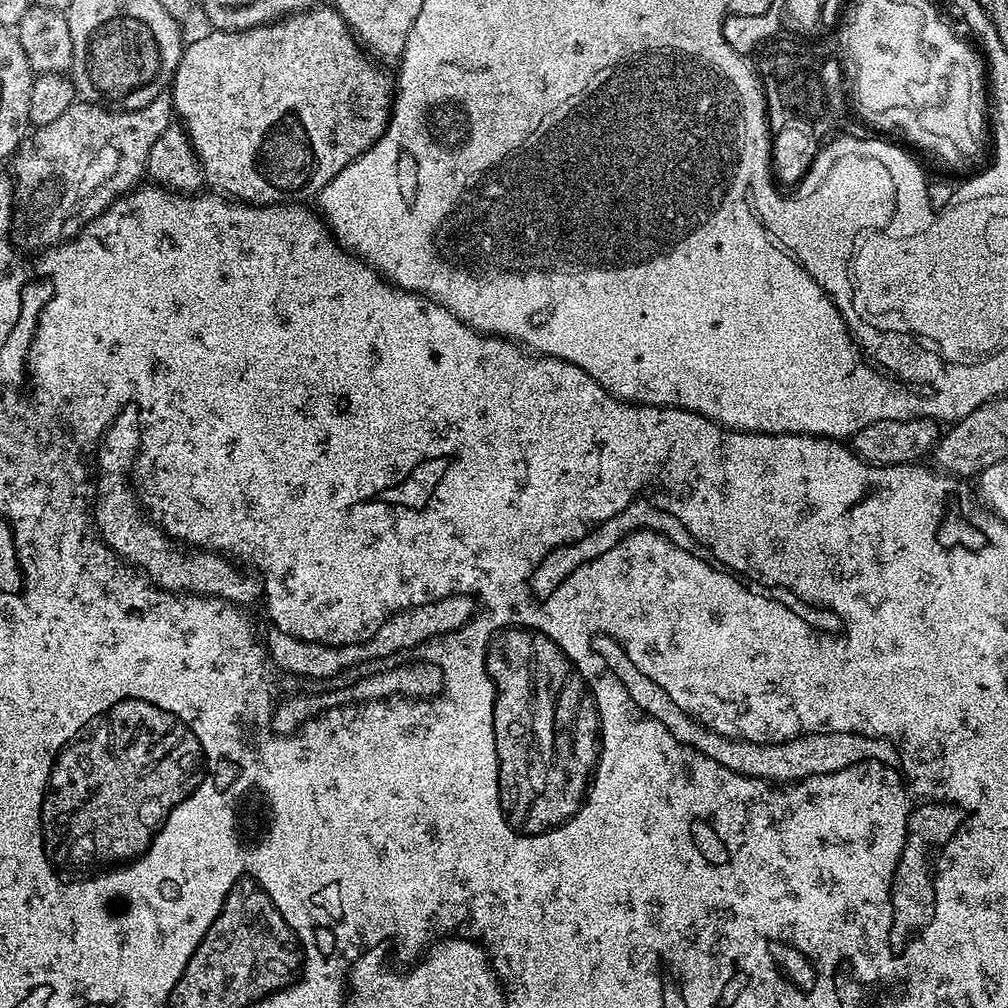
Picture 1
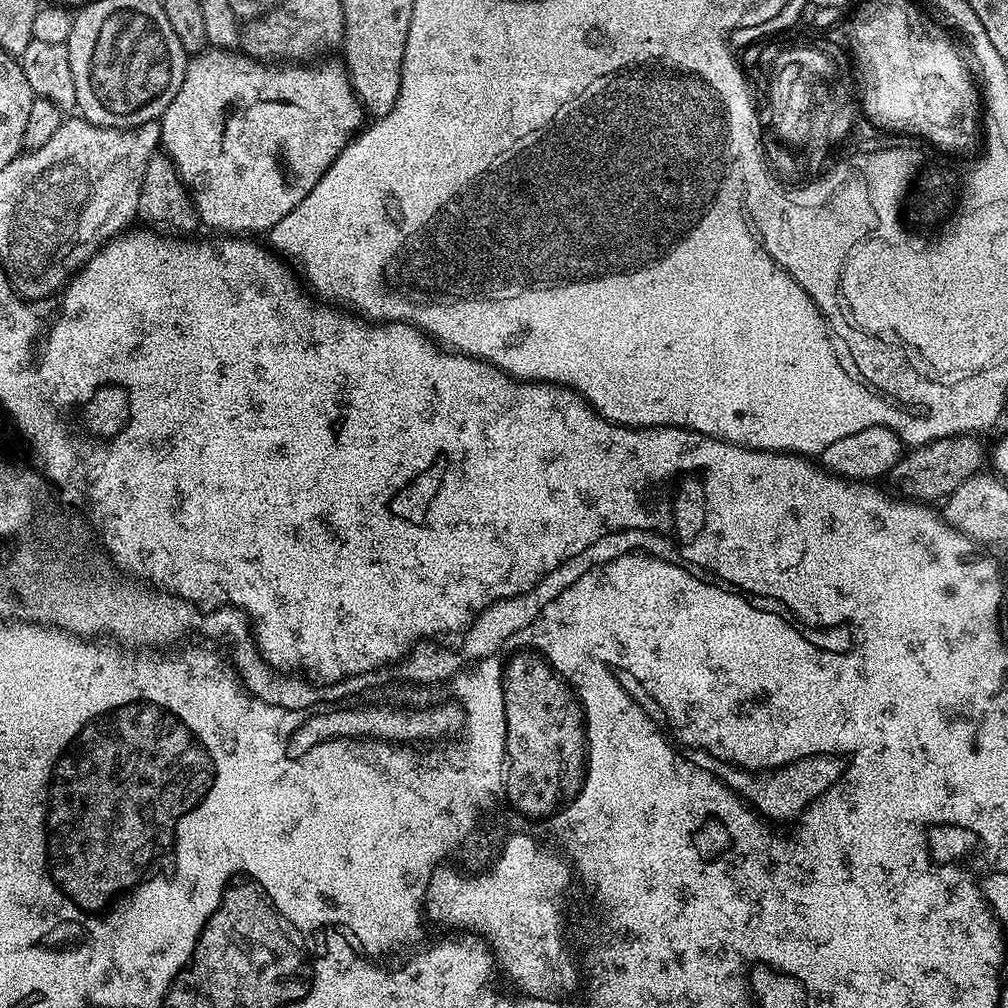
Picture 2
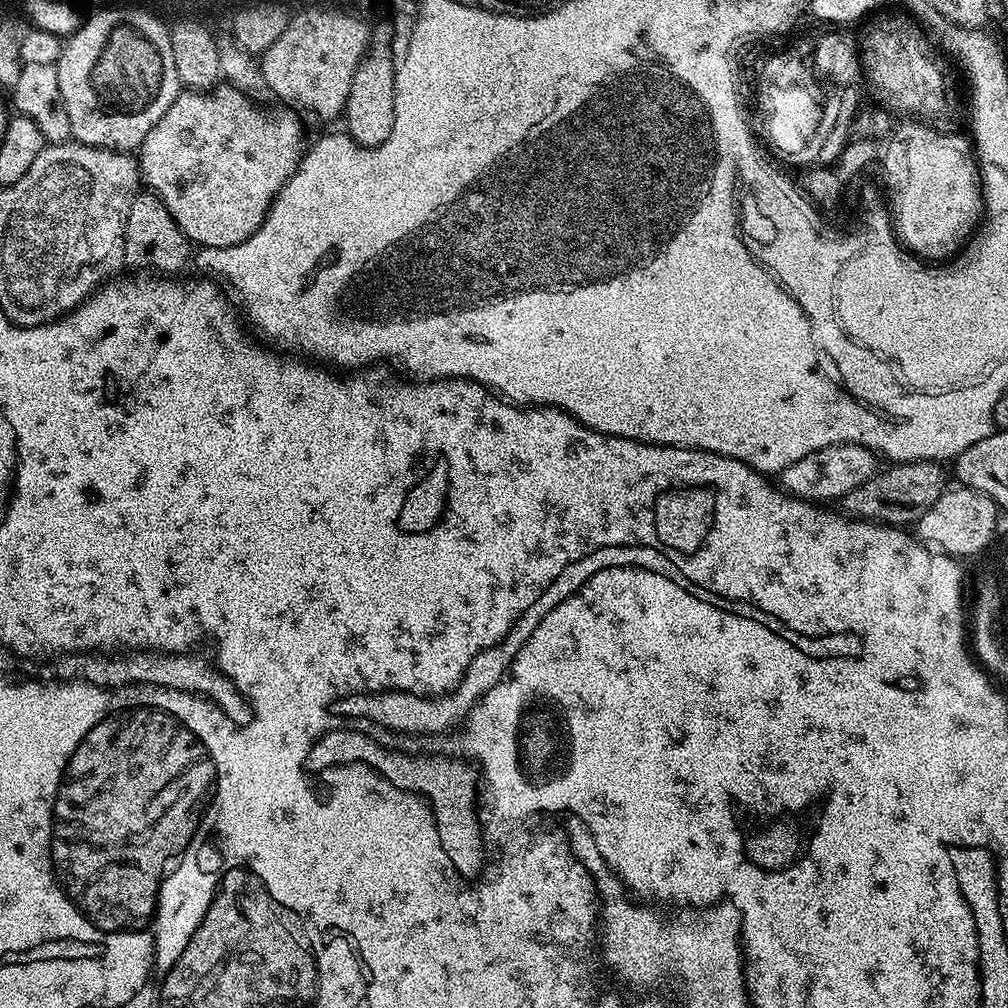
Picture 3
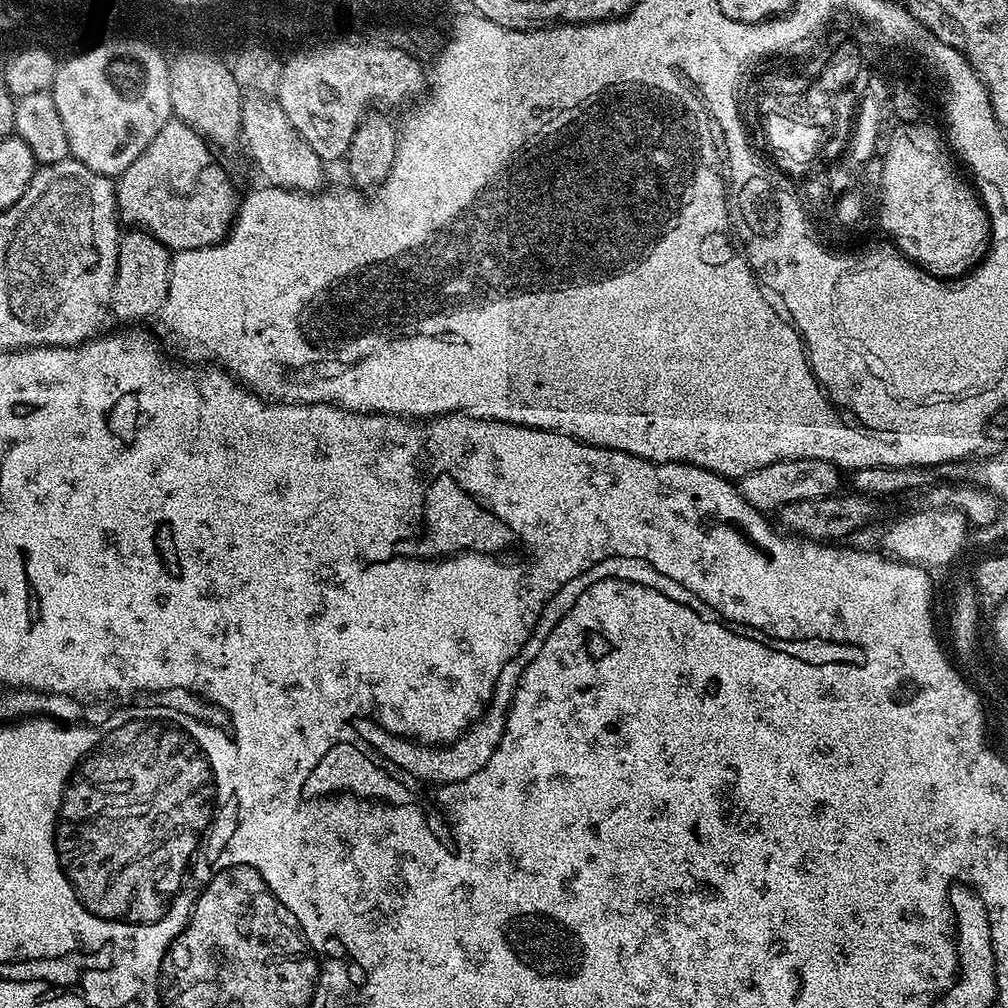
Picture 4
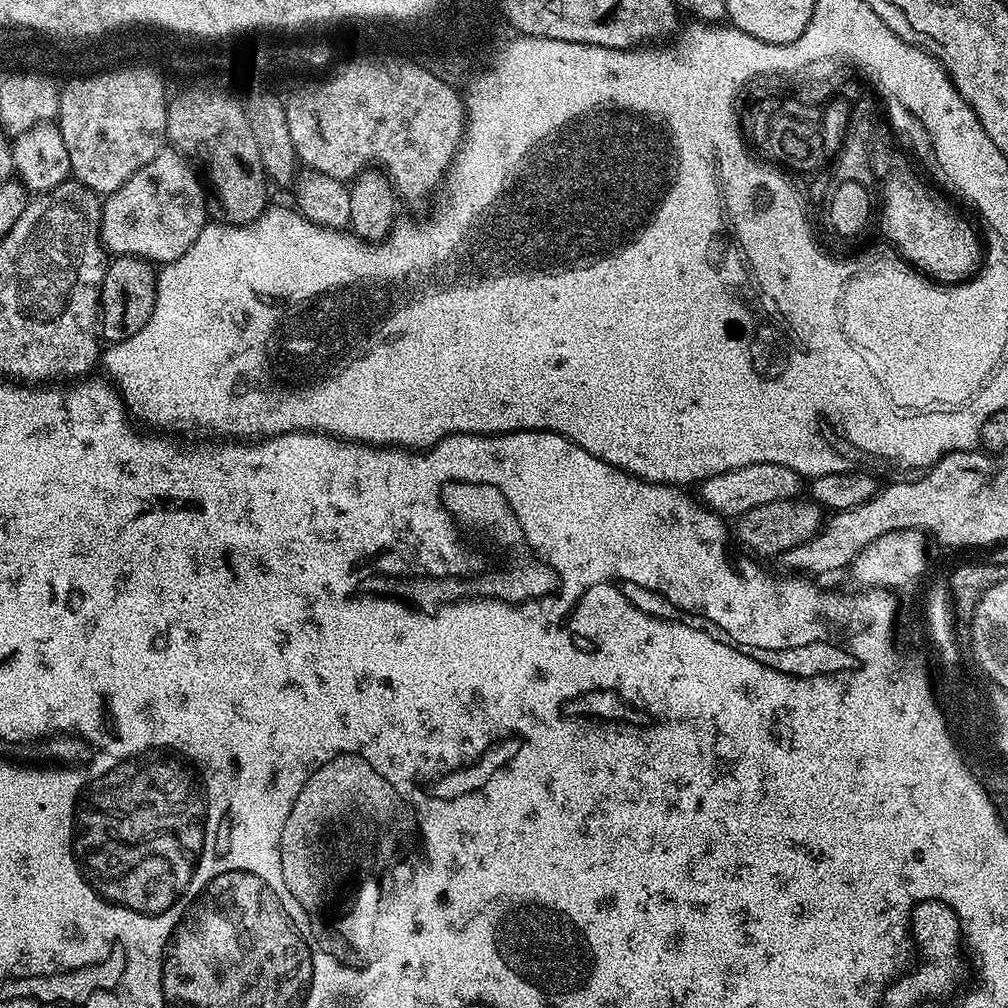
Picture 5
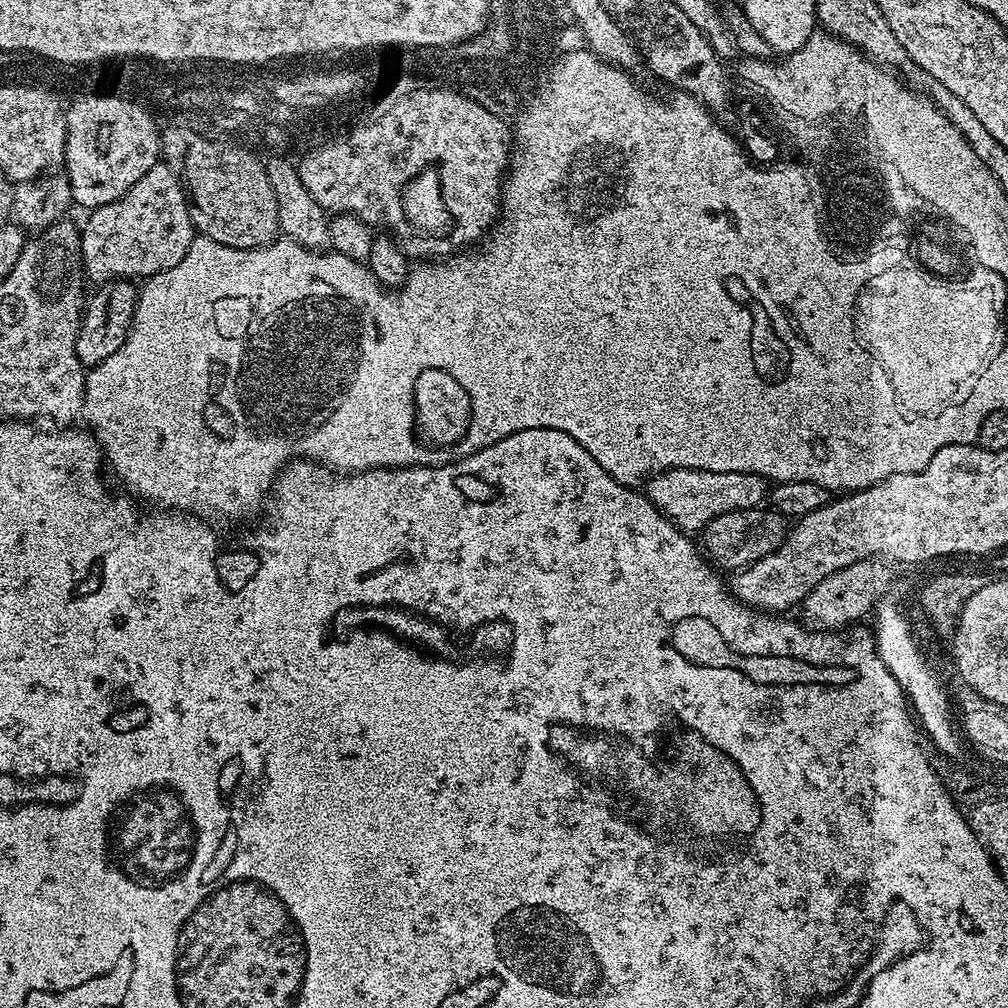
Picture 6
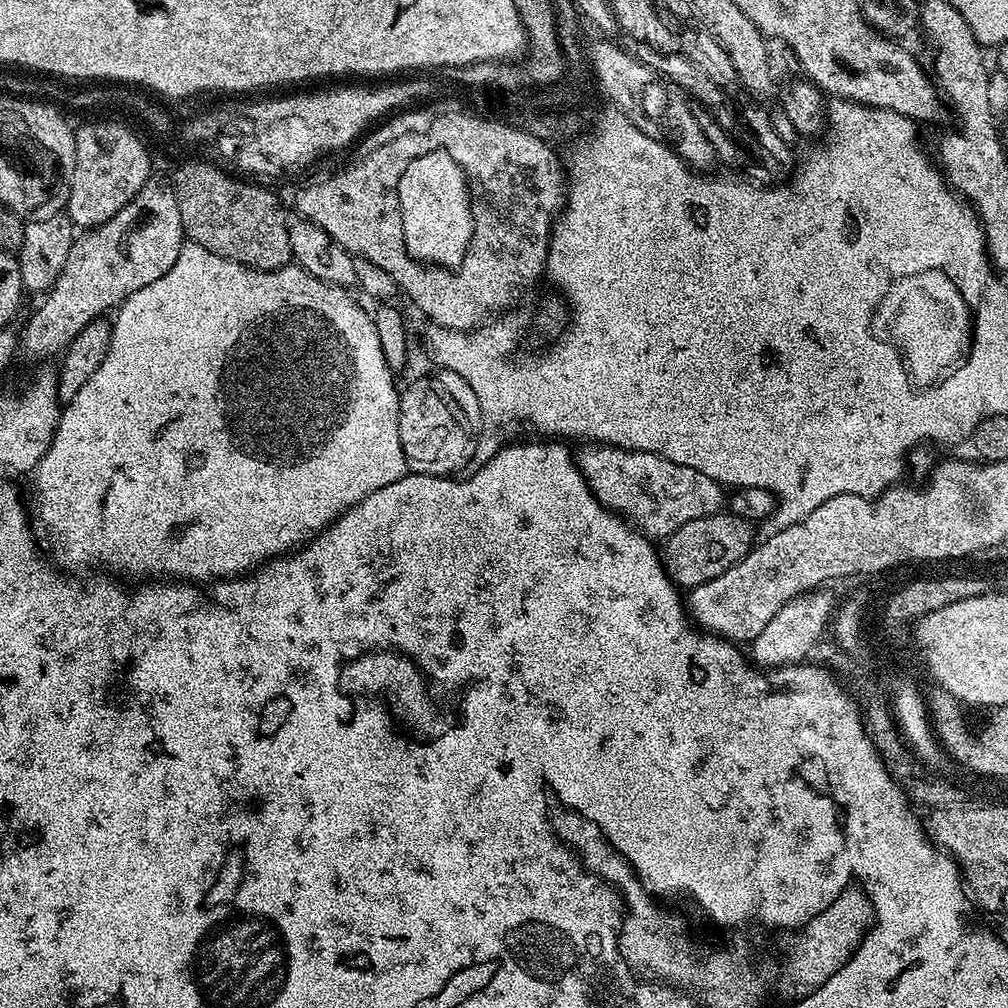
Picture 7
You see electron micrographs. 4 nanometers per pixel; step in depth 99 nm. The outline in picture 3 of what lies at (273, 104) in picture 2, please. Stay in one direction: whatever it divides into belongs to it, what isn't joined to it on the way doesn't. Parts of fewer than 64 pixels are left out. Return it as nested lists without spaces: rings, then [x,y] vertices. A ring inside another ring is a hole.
[[[217,86],[211,90],[181,91],[180,95],[176,97],[176,100],[170,106],[170,110],[166,110],[166,114],[162,114],[162,118],[158,118],[154,130],[150,130],[150,134],[146,134],[146,138],[138,149],[141,181],[160,199],[166,210],[173,216],[174,223],[181,228],[185,238],[201,249],[229,248],[230,246],[238,246],[242,242],[246,242],[246,238],[250,238],[250,234],[254,234],[258,230],[258,226],[262,226],[269,206],[276,199],[279,192],[286,187],[288,180],[294,175],[297,166],[300,164],[300,157],[306,151],[304,132],[300,129],[301,117],[295,111],[283,110],[284,112],[274,112],[267,116],[266,113],[259,112],[248,100],[251,99],[233,86]]]

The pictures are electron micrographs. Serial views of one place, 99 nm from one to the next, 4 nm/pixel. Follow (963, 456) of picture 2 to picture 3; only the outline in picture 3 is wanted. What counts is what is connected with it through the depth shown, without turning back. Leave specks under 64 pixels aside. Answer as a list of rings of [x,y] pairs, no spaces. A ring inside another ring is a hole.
[[[914,460],[896,462],[893,468],[877,471],[861,488],[850,490],[842,498],[843,515],[849,518],[863,518],[878,524],[893,526],[912,526],[916,521],[938,502],[938,498],[946,491],[944,472],[935,460]]]

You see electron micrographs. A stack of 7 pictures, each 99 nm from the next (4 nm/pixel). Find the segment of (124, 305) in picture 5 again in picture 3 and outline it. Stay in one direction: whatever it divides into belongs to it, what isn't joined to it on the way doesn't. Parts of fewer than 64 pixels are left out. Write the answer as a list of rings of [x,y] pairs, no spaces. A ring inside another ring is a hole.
[[[140,192],[137,193],[137,196],[134,200],[134,202],[130,206],[130,212],[127,214],[127,224],[126,224],[126,230],[124,231],[124,263],[127,265],[127,267],[130,269],[132,268],[141,268],[141,273],[144,274],[176,274],[176,271],[179,270],[180,267],[183,266],[184,263],[189,263],[189,260],[192,256],[192,243],[190,240],[185,238],[185,235],[182,234],[181,228],[174,223],[173,216],[169,213],[168,210],[164,207],[164,205],[161,203],[160,199],[158,199],[155,196],[155,193],[152,192]]]

